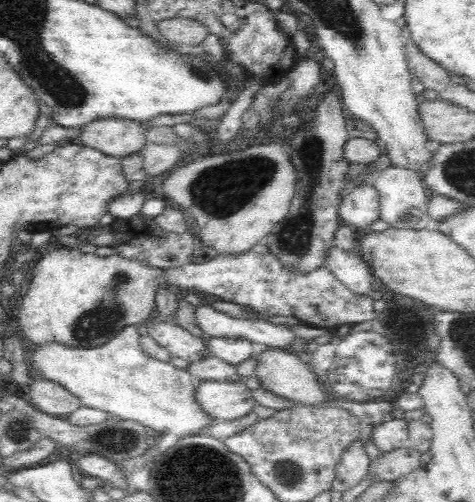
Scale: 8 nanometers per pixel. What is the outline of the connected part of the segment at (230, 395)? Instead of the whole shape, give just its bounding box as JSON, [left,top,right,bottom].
[195,381,257,422]

